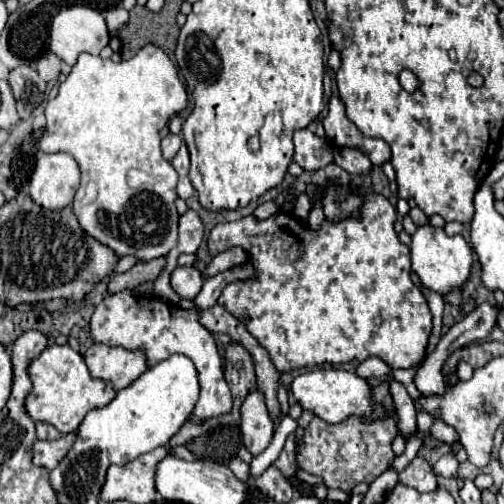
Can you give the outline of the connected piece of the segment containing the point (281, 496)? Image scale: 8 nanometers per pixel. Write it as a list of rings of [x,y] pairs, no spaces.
[[[273,465],[255,479],[255,485],[277,503],[289,503],[293,499],[293,487]]]

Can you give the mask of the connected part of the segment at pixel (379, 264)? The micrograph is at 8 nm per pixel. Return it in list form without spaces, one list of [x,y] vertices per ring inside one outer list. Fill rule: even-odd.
[[[367,195],[361,219],[345,219],[335,225],[323,221],[319,231],[311,231],[303,221],[285,211],[265,221],[245,217],[235,223],[215,225],[209,235],[211,255],[241,245],[259,275],[253,281],[229,283],[219,297],[219,305],[235,315],[269,351],[271,361],[281,373],[315,365],[341,365],[353,359],[365,361],[371,355],[381,357],[391,369],[417,367],[425,357],[433,333],[433,315],[427,299],[409,277],[409,247],[397,239],[393,229],[395,217],[395,209],[385,197]]]

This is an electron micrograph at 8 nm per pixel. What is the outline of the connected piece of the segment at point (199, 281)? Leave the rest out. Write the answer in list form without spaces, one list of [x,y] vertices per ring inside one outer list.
[[[177,267],[171,273],[171,287],[181,299],[195,299],[203,287],[203,277],[195,267]]]

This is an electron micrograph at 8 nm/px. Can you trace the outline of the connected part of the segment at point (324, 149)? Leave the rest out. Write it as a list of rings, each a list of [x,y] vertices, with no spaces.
[[[299,129],[293,133],[293,145],[295,145],[295,163],[303,167],[305,171],[317,171],[323,169],[333,161],[331,145],[325,139],[319,139],[309,129]]]

